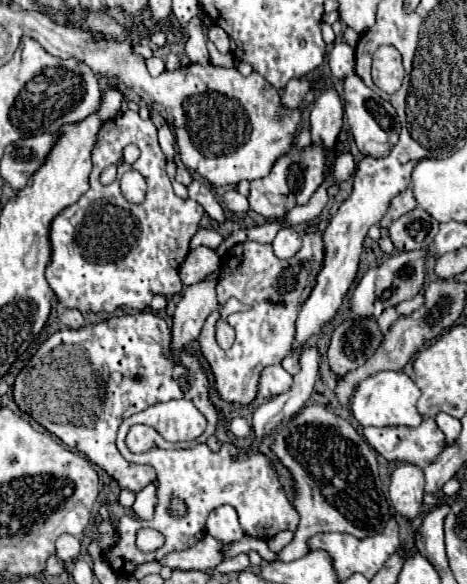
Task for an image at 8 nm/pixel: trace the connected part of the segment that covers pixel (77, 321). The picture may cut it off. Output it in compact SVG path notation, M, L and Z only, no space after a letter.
M65 310L61 314L61 322L67 326L67 328L81 328L85 324L83 316L79 310Z

